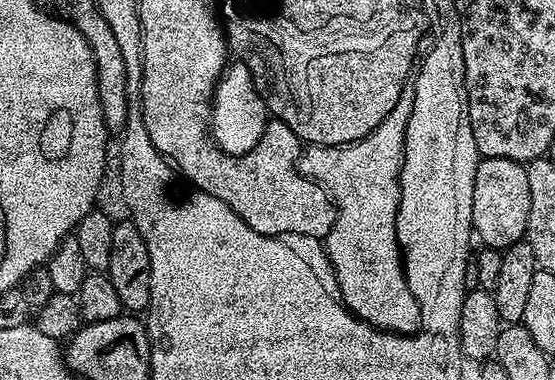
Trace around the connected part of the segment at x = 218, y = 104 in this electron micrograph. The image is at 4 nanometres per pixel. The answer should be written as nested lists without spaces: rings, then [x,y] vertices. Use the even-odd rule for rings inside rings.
[[[231,61],[218,78],[210,107],[210,129],[218,142],[218,149],[226,154],[247,154],[258,146],[260,136],[264,136],[268,129],[266,100],[258,91],[252,72],[243,62]]]

